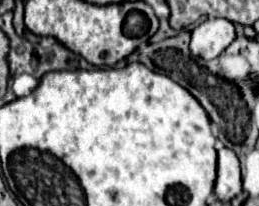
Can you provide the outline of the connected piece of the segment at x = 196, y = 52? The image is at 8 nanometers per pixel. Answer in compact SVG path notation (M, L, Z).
M209 18L193 28L189 50L195 58L213 60L235 40L235 28L225 18Z

